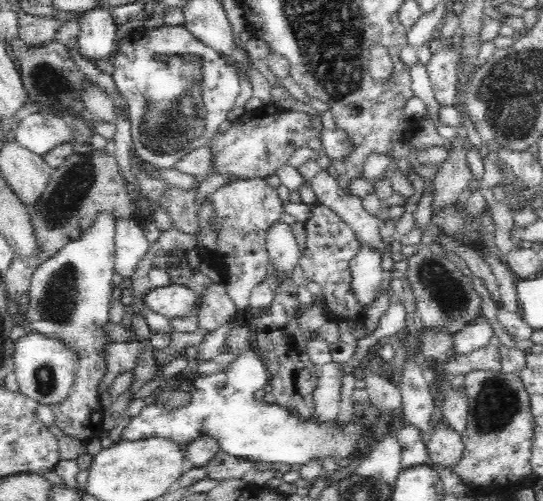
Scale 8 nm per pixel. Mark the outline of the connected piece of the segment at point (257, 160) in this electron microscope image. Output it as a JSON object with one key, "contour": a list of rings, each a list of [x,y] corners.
{"contour":[[[263,104],[255,110],[246,111],[224,132],[218,132],[209,140],[208,149],[212,151],[214,173],[235,181],[252,181],[276,175],[288,163],[294,152],[307,145],[308,141],[319,137],[311,118],[295,108],[286,110],[274,104]]]}

